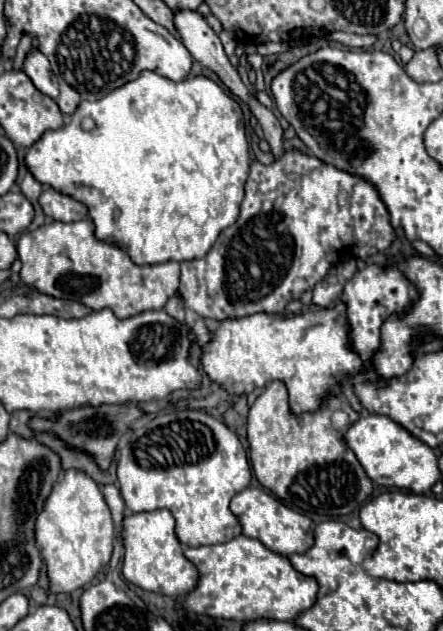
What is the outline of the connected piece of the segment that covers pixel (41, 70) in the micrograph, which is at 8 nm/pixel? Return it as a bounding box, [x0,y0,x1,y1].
[23,49,59,99]

